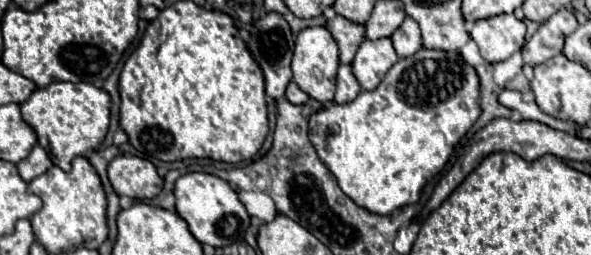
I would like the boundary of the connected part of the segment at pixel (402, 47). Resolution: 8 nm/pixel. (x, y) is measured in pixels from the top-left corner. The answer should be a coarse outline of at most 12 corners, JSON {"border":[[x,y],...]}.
{"border":[[414,19],[392,33],[392,45],[400,59],[420,47],[420,29]]}

